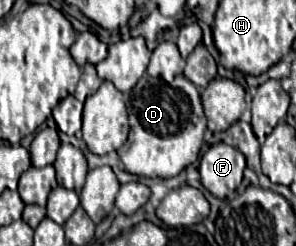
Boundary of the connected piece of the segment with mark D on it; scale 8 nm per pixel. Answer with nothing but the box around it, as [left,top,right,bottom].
[117,75,207,179]

